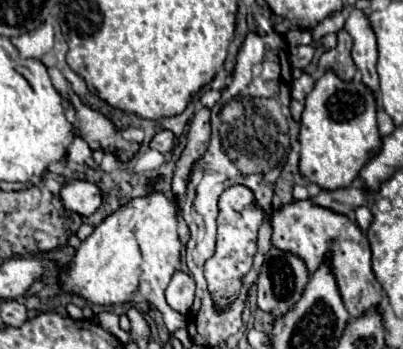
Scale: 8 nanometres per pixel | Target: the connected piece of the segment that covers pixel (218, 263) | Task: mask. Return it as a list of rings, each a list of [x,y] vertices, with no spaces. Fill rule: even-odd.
[[[230,186],[228,190],[224,190],[220,194],[218,208],[220,208],[218,246],[216,246],[216,254],[204,264],[204,276],[216,310],[224,312],[238,298],[242,288],[242,278],[252,268],[252,258],[256,254],[256,242],[258,242],[258,228],[264,222],[266,212],[258,206],[252,190],[248,190],[246,186]]]

